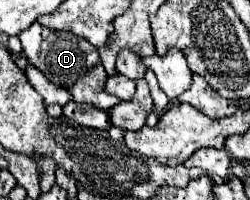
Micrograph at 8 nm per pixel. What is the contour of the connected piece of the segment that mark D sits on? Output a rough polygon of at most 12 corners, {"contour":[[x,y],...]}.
{"contour":[[34,22],[22,50],[74,102],[110,110],[96,46]]}

